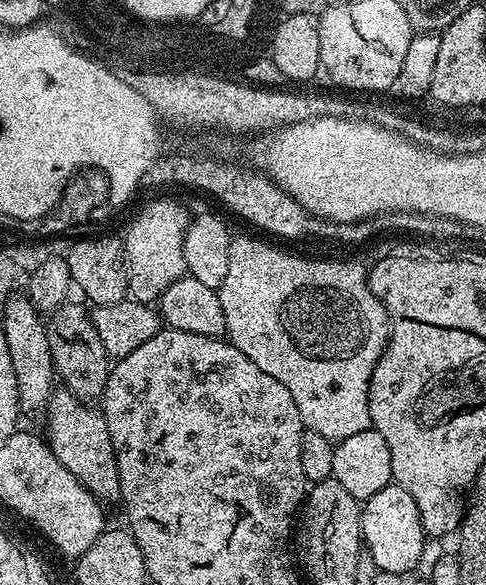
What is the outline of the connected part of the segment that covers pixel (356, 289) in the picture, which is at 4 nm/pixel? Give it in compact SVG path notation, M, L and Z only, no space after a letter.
M237 235L230 246L230 270L226 270L226 278L222 278L222 286L218 290L222 313L225 314L227 339L238 350L242 350L242 354L246 354L246 358L250 358L250 362L254 362L258 370L266 370L270 378L278 378L278 382L282 382L282 386L290 390L290 398L294 398L294 406L298 406L298 414L305 429L317 431L322 437L333 442L350 438L350 434L358 434L372 423L368 405L368 387L372 381L374 366L388 347L388 311L384 309L384 301L370 290L365 265L355 264L352 260L311 260L308 256L295 256L292 252L283 252L282 249L267 244L272 242L264 240Z

